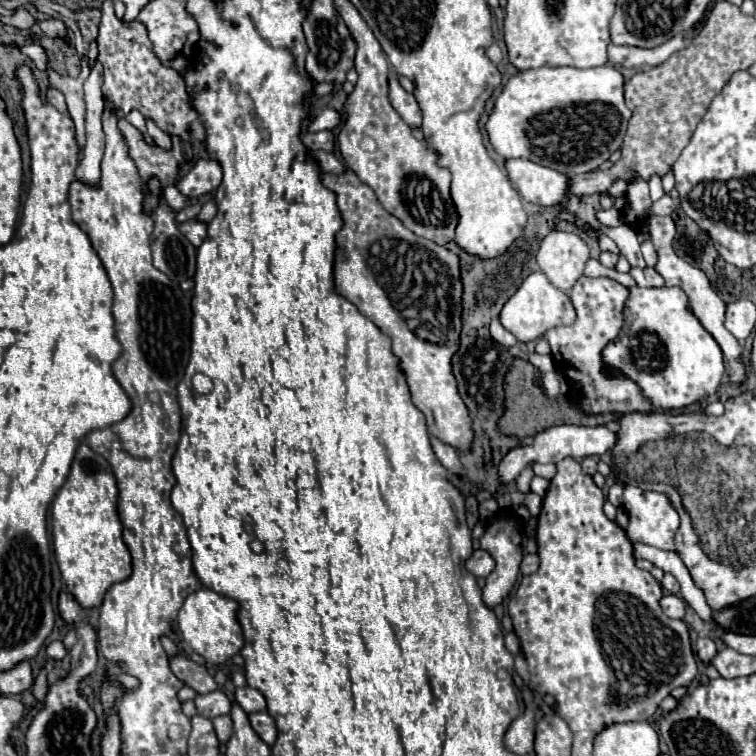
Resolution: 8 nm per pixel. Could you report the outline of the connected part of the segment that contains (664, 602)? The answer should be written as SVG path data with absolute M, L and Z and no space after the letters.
M666 594L666 596L660 600L660 606L662 606L662 610L664 610L664 614L666 614L668 618L678 618L678 620L684 618L686 602L684 602L680 596Z

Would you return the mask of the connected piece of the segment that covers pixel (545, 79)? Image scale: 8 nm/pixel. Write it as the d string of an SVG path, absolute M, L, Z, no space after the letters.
M542 66L510 76L494 102L494 110L486 122L486 132L492 148L504 158L526 158L540 166L574 176L600 168L610 154L622 146L630 116L632 112L624 104L624 78L614 66L596 66L586 70L570 66Z

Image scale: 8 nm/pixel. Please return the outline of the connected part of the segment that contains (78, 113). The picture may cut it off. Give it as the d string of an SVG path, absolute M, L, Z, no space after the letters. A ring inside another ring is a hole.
M81 59L81 73L78 78L68 78L68 76L60 76L56 72L48 72L48 80L54 88L58 88L64 96L66 96L66 104L68 104L68 112L76 124L76 144L82 150L84 142L86 142L86 134L84 134L84 90L83 84L90 74L89 64L86 59Z

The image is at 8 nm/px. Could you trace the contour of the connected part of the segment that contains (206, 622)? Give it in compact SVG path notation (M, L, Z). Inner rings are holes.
M200 588L192 592L180 612L178 612L178 630L182 634L182 640L186 646L190 646L196 654L200 654L210 664L222 664L228 658L232 658L236 652L240 652L244 644L242 628L238 624L238 602L230 600L210 588Z

